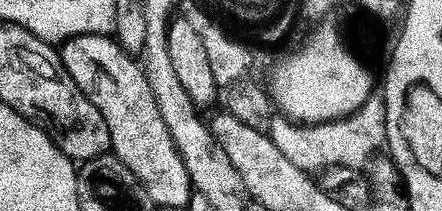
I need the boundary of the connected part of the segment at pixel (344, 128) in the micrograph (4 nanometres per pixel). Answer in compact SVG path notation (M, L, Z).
M374 95L359 113L342 121L332 121L329 125L297 125L287 119L273 120L270 136L278 151L282 151L294 167L309 175L320 175L330 169L363 170L377 156L375 153L385 148L388 139L387 114L383 100Z

